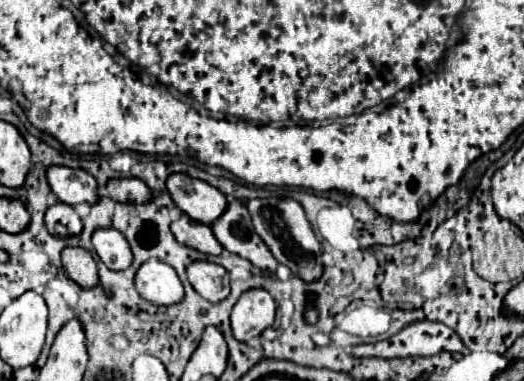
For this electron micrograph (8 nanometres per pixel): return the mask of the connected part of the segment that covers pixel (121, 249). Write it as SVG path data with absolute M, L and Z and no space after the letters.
M99 229L93 233L93 247L99 255L99 259L113 271L129 269L133 255L129 249L129 243L117 229Z

